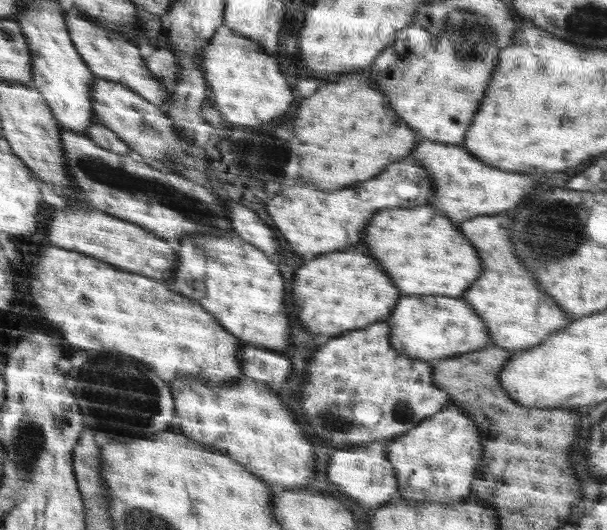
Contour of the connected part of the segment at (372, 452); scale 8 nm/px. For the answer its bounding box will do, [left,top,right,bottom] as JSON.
[325,440,398,508]

